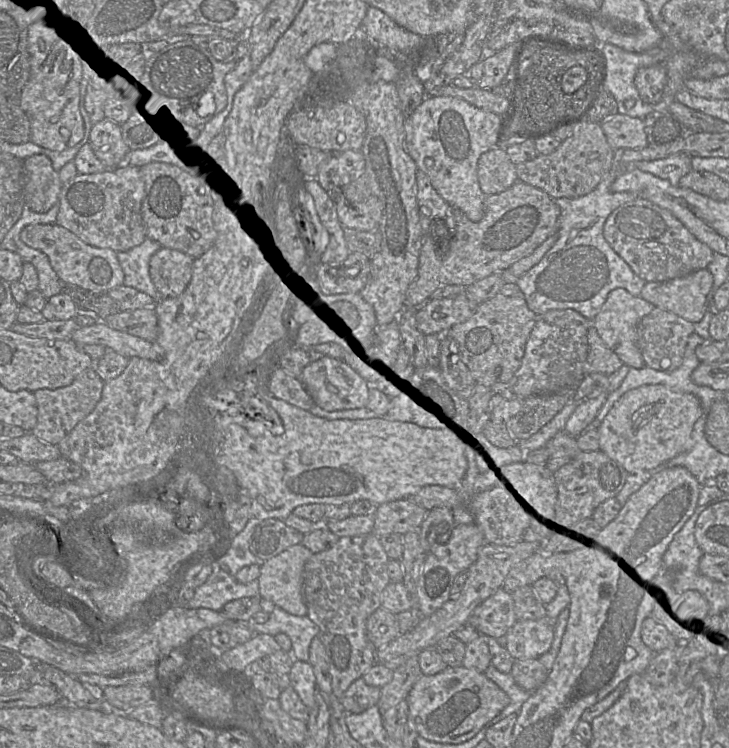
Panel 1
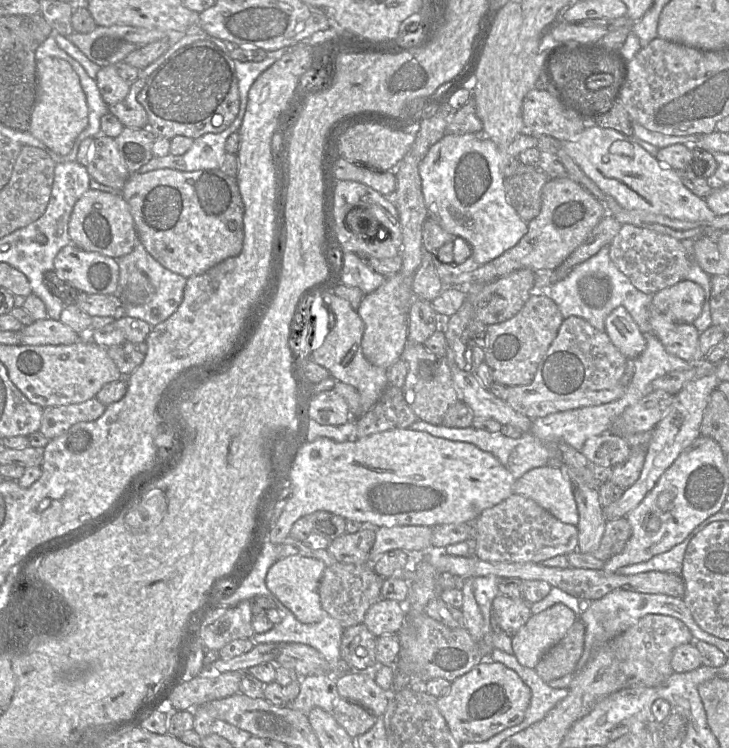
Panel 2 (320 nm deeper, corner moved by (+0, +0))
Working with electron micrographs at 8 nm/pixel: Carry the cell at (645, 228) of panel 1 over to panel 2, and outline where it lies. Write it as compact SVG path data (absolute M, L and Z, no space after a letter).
M623 224L609 247L612 262L639 291L648 295L685 280L690 268L690 259L681 240L632 224Z

